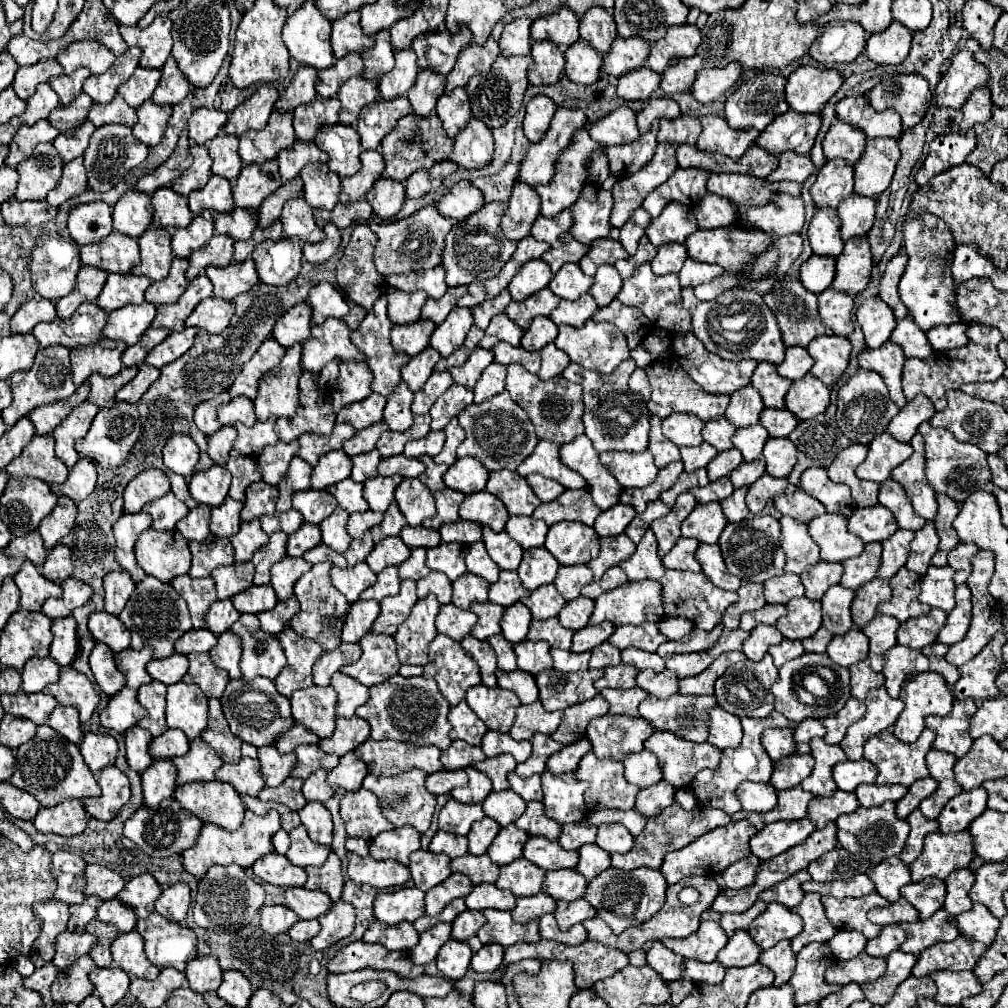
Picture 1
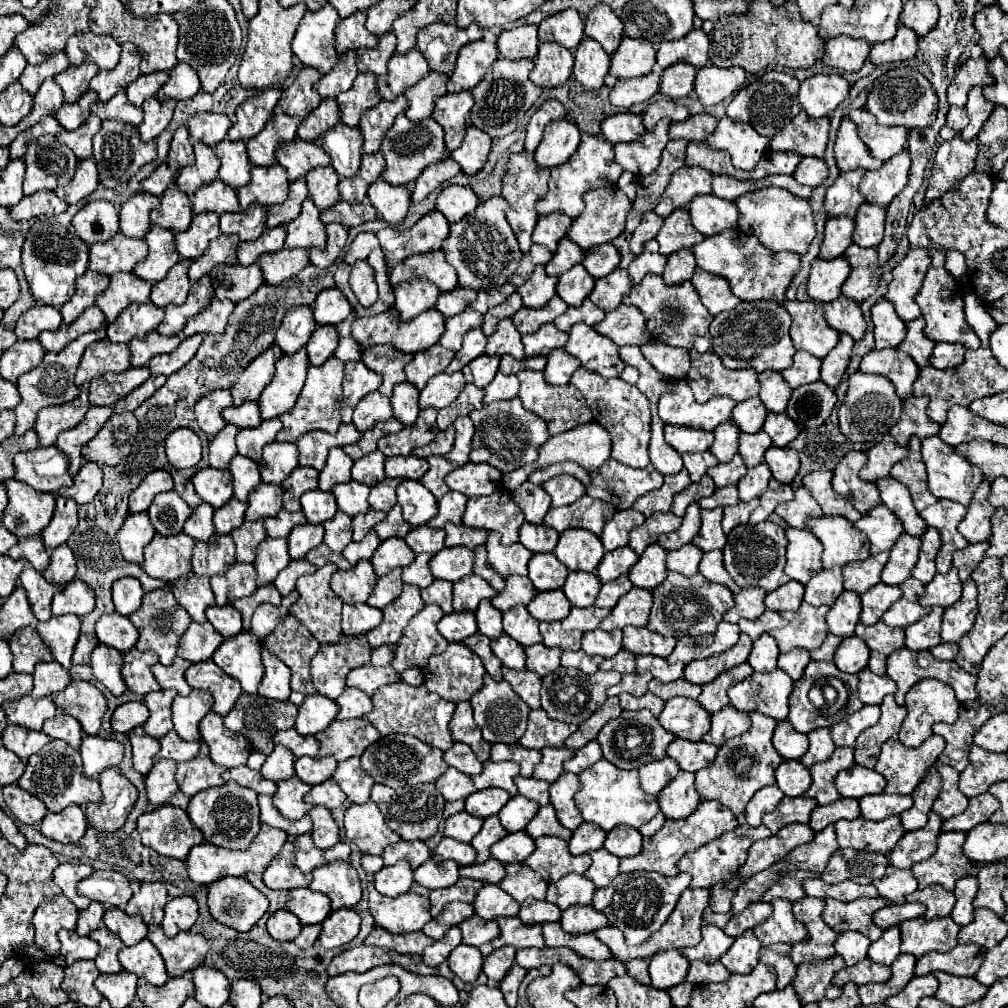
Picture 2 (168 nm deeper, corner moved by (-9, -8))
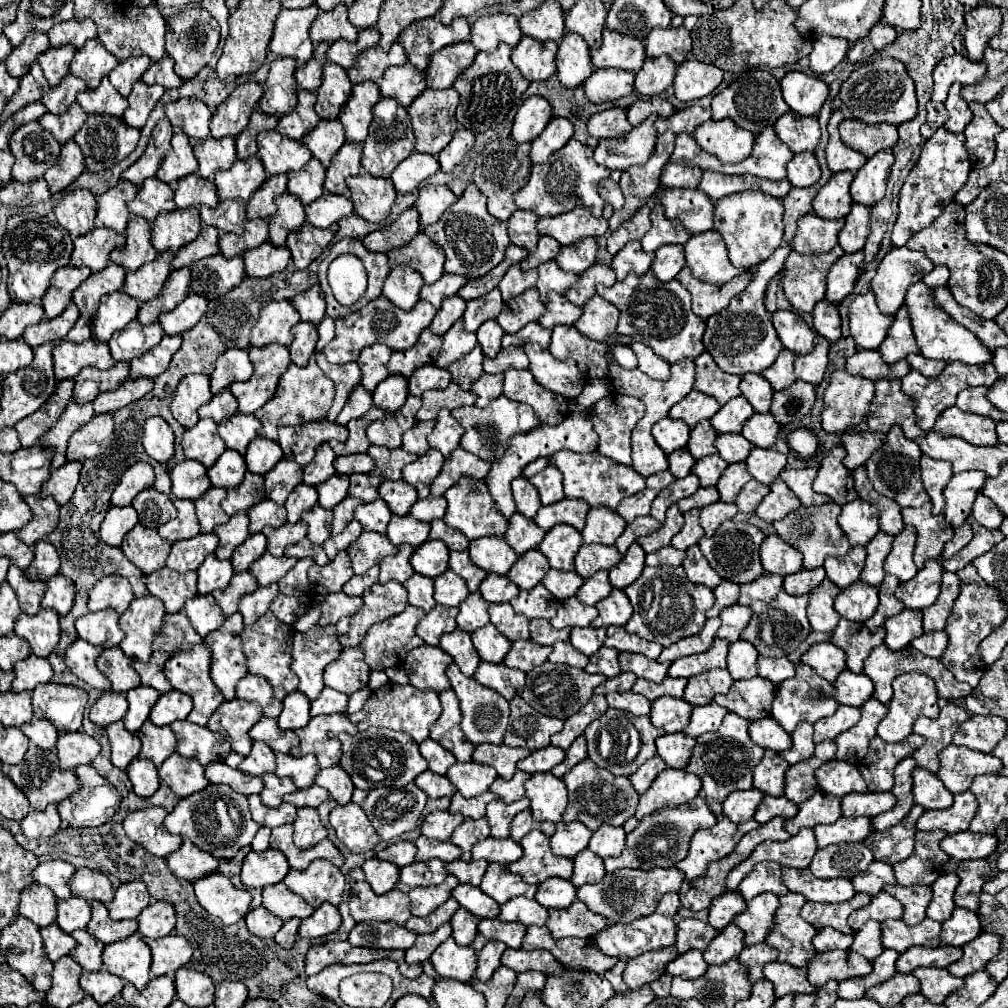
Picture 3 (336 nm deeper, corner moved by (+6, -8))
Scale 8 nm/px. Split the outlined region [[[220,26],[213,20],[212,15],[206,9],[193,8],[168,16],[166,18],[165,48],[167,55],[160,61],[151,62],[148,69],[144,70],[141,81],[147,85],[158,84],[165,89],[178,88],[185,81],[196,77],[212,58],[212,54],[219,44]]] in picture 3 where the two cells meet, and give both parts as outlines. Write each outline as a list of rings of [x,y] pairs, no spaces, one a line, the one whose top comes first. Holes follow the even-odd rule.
[[[196,5],[185,11],[180,10],[180,12],[166,18],[166,52],[173,59],[174,72],[182,80],[189,81],[189,79],[196,77],[200,69],[208,65],[220,39],[220,26],[206,9],[197,8]]]
[[[168,55],[162,57],[160,61],[151,62],[148,69],[144,70],[141,81],[147,85],[158,84],[165,89],[178,88],[185,82],[174,72],[173,59]]]

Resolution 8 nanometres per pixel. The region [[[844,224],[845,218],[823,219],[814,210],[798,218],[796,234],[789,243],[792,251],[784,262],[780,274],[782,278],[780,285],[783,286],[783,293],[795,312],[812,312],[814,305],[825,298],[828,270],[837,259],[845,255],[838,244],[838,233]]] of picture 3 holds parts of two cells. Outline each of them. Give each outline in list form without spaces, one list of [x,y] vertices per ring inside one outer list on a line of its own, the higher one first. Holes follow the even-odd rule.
[[[814,210],[809,211],[798,218],[796,234],[789,246],[802,256],[831,251],[838,244],[838,233],[844,224],[845,218],[823,219]]]
[[[840,244],[831,251],[807,256],[790,252],[781,270],[780,285],[795,312],[812,312],[814,305],[825,298],[828,270],[842,255],[845,254]]]

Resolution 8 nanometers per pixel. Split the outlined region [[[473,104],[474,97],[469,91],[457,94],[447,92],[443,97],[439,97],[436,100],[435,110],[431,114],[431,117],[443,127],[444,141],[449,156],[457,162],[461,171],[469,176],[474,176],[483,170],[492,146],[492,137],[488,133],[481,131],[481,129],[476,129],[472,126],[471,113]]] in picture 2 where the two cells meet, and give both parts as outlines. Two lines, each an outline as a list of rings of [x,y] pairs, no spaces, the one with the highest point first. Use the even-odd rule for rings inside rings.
[[[471,92],[447,94],[439,97],[431,117],[443,127],[447,151],[455,151],[463,143],[467,128],[472,126],[474,97]]]
[[[474,126],[467,128],[463,143],[449,156],[457,162],[465,175],[474,176],[483,170],[492,146],[492,137]]]

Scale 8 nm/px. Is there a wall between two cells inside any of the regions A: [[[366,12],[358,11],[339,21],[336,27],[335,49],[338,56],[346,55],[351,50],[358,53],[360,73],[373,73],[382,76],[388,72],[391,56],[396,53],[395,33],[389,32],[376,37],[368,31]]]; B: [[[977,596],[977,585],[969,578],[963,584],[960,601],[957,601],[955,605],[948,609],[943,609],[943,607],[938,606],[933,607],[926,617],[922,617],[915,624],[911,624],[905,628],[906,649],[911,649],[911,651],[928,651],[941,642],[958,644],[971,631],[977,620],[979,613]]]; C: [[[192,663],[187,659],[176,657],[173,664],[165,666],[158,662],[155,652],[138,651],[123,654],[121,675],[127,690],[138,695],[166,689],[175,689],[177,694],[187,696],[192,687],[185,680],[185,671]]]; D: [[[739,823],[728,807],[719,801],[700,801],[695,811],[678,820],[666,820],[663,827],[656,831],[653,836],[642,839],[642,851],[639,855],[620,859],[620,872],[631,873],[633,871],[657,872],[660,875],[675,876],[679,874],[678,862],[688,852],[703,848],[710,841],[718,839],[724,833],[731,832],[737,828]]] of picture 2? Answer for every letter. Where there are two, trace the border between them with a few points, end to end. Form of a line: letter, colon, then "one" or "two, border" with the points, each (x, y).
A: two, border (378, 37), (378, 43), (372, 48), (361, 47), (356, 51)
B: two, border (945, 609), (939, 631), (942, 641)
C: two, border (158, 662), (151, 668), (151, 671), (161, 689)
D: one

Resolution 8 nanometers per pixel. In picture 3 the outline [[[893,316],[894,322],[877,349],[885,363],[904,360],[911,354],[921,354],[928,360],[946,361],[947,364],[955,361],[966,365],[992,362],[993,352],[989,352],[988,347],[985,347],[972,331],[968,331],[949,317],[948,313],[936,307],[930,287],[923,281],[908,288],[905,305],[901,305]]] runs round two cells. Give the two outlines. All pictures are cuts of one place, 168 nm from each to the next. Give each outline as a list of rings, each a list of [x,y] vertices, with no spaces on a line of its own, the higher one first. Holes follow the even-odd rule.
[[[918,281],[908,288],[905,304],[908,307],[916,344],[923,357],[928,360],[946,361],[947,364],[955,361],[966,365],[992,362],[993,352],[989,352],[988,347],[985,347],[972,331],[956,323],[948,313],[936,307],[930,287],[923,281]]]
[[[906,304],[901,305],[893,316],[894,322],[888,329],[882,345],[877,349],[882,354],[885,363],[889,364],[904,360],[911,354],[921,354],[915,341]]]

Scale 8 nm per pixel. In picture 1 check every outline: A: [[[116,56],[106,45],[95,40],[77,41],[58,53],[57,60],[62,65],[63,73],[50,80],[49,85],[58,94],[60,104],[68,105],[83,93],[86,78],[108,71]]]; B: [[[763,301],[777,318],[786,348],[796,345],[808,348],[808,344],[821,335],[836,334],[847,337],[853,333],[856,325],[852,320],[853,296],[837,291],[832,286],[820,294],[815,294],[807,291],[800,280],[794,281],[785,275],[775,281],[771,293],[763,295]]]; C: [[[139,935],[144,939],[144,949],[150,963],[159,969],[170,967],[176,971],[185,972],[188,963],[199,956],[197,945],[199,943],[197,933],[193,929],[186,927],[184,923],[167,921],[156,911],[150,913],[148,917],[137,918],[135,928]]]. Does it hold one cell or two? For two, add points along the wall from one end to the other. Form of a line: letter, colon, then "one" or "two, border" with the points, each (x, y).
A: two, border (63, 73), (71, 72), (79, 67), (85, 67), (91, 73)
B: two, border (817, 294), (819, 319), (833, 333)
C: one

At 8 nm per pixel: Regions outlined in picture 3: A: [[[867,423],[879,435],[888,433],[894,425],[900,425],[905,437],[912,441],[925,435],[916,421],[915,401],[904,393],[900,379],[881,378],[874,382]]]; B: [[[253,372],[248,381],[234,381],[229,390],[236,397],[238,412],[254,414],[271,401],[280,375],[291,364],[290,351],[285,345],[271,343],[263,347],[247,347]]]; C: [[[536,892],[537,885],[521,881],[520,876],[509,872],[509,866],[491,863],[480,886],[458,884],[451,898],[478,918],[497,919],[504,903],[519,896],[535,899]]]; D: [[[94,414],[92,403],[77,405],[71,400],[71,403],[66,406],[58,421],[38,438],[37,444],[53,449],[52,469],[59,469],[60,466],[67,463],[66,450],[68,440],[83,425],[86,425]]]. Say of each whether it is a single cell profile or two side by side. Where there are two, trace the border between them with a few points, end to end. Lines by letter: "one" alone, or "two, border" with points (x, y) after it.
A: one
B: one
C: two, border (478, 888), (491, 896), (500, 906)
D: one

